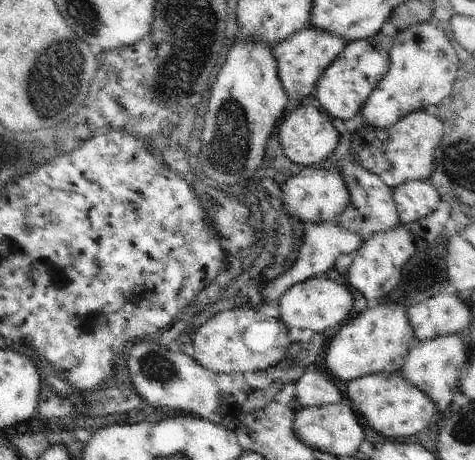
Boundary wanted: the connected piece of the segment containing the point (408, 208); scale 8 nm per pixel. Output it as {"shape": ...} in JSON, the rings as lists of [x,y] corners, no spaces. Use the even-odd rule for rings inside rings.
{"shape":[[[409,181],[393,189],[400,224],[413,224],[429,216],[441,198],[436,188],[428,181]]]}

